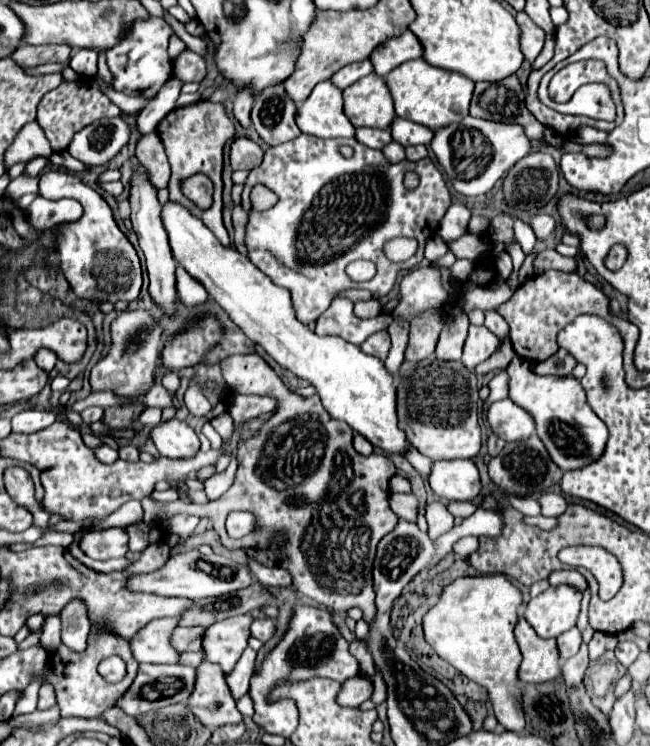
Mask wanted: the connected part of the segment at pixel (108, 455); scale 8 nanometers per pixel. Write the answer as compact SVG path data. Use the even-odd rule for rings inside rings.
M104 443L99 448L93 449L93 452L98 460L107 464L113 463L119 457L117 450Z

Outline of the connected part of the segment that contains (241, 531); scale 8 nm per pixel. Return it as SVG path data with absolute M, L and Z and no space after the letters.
M246 511L231 512L227 518L227 532L231 538L243 538L255 532L255 516Z

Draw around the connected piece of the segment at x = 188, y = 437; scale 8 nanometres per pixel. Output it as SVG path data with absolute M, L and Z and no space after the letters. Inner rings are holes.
M179 418L157 424L149 436L159 454L167 458L189 458L199 450L199 438L195 430Z

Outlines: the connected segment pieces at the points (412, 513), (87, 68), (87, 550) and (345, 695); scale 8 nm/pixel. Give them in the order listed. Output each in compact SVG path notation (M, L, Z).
M413 492L409 494L391 494L391 510L399 514L399 518L407 520L407 522L417 522L417 514L419 514L419 502L417 496Z
M75 50L71 56L71 68L81 78L93 78L97 74L97 58L95 50Z
M105 528L105 530L97 530L97 532L89 532L83 540L81 540L81 550L87 556L95 558L95 560L109 560L111 558L121 558L127 554L127 534L123 528Z
M357 676L351 678L349 682L345 682L341 686L341 694L339 694L339 702L343 706L359 706L365 700L369 700L373 694L373 684L369 682L367 676Z

